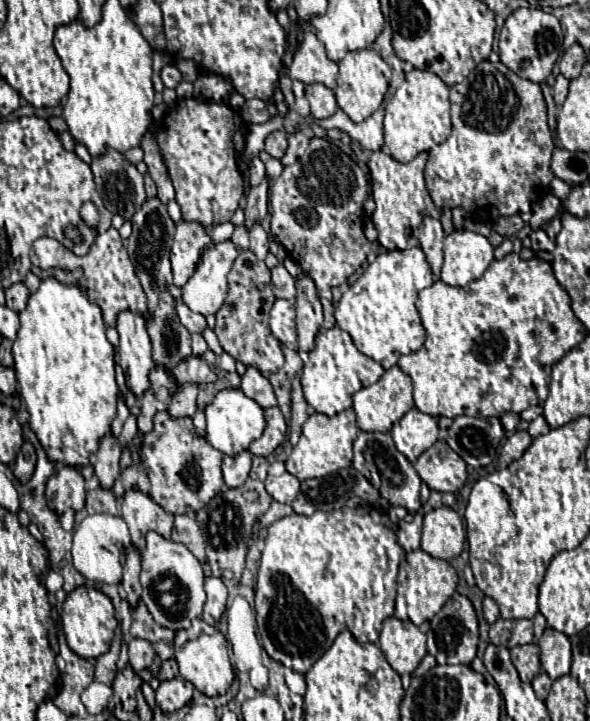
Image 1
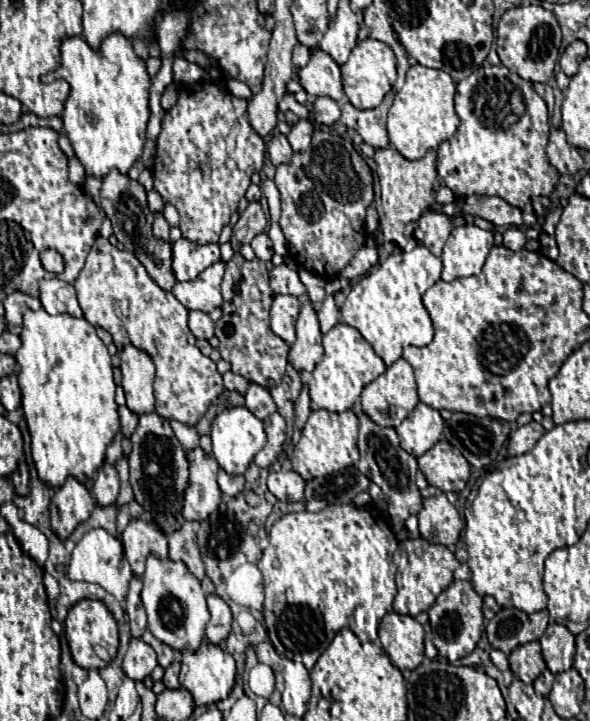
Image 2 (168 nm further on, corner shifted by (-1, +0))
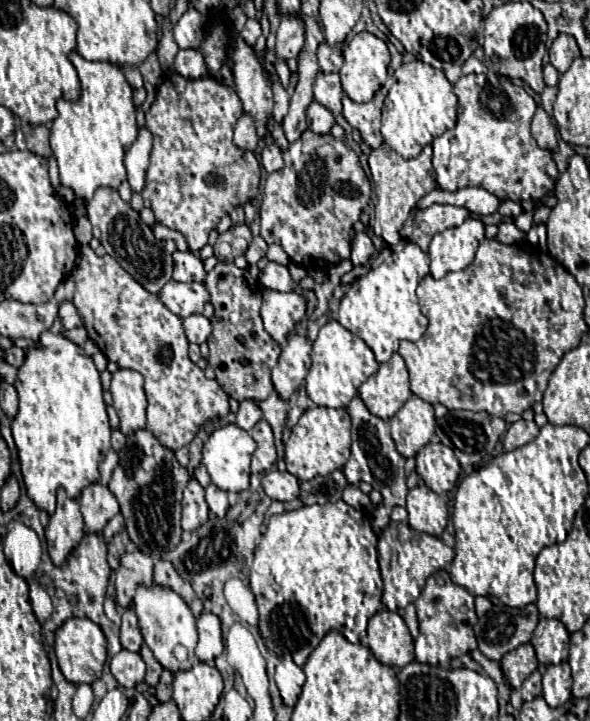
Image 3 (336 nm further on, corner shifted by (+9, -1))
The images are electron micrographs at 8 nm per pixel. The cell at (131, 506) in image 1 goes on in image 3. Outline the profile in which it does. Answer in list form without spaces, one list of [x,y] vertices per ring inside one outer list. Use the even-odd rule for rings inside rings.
[[[140,550],[126,552],[122,556],[122,568],[116,570],[116,602],[122,610],[132,608],[132,596],[140,584],[154,584],[152,582],[152,568],[154,562],[150,556],[142,554]]]

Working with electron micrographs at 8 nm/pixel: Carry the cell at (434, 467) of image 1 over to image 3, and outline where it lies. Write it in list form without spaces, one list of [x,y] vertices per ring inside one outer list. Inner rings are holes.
[[[428,444],[416,454],[416,472],[436,494],[448,492],[460,476],[460,464],[452,448],[444,444]]]

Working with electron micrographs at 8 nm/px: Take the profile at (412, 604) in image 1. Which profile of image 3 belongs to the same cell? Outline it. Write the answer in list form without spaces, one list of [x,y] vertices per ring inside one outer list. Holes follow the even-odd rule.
[[[390,522],[378,540],[378,562],[384,582],[382,602],[388,606],[388,610],[406,608],[410,602],[418,598],[426,578],[436,570],[448,566],[452,558],[454,550],[446,546],[440,538],[428,536],[426,532],[416,532],[406,522]]]

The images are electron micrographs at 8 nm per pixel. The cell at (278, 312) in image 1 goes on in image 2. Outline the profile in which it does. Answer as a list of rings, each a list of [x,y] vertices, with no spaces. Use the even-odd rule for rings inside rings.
[[[276,295],[270,308],[270,328],[288,345],[292,345],[296,339],[294,325],[298,319],[298,309],[300,301],[292,295]]]

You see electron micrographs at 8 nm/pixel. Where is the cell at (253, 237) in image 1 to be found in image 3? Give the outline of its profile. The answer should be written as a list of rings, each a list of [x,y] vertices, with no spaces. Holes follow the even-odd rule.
[[[256,236],[256,238],[250,242],[248,250],[246,250],[246,260],[248,260],[248,264],[256,264],[260,258],[266,256],[266,252],[268,252],[268,244],[266,244],[260,236]]]

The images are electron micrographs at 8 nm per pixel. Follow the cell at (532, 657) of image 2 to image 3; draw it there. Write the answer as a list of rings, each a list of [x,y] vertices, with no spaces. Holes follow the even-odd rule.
[[[522,644],[520,648],[504,654],[502,658],[502,670],[504,670],[504,676],[508,680],[508,684],[512,688],[520,688],[522,682],[538,668],[538,660],[536,660],[536,654],[534,654],[534,648],[532,644]]]

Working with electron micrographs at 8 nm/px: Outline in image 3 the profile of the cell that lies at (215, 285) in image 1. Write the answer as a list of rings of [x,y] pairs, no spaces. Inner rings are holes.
[[[170,280],[160,290],[158,296],[160,296],[162,304],[180,318],[186,318],[192,314],[202,314],[204,304],[210,300],[210,294],[204,288],[204,284],[200,284],[200,282],[182,284],[176,280]]]

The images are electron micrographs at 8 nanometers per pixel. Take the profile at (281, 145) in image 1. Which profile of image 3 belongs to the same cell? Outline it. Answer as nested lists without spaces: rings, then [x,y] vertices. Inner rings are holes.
[[[268,142],[262,150],[262,166],[266,168],[266,172],[276,172],[284,166],[284,160],[282,160],[282,150],[274,144],[274,142]]]

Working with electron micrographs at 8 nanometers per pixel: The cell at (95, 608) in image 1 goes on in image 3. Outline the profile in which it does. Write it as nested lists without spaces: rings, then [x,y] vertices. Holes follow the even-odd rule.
[[[70,618],[56,630],[56,658],[64,678],[72,684],[92,684],[102,676],[106,662],[106,638],[98,624],[88,618]]]

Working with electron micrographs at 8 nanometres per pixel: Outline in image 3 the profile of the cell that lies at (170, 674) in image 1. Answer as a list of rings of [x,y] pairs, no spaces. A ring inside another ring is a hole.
[[[164,670],[160,676],[160,682],[156,686],[156,698],[160,702],[170,702],[172,700],[172,672]]]

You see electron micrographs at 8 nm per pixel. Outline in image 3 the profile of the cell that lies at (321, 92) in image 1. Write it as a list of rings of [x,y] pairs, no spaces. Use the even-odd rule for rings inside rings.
[[[312,102],[308,108],[308,128],[316,134],[328,134],[334,126],[334,114],[326,110],[322,104]]]

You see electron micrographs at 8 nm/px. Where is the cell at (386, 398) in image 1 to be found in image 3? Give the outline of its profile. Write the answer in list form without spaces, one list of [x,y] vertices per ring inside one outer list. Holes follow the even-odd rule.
[[[394,354],[388,362],[380,364],[378,372],[360,386],[360,398],[366,408],[382,420],[390,420],[410,396],[408,370],[400,354]]]

